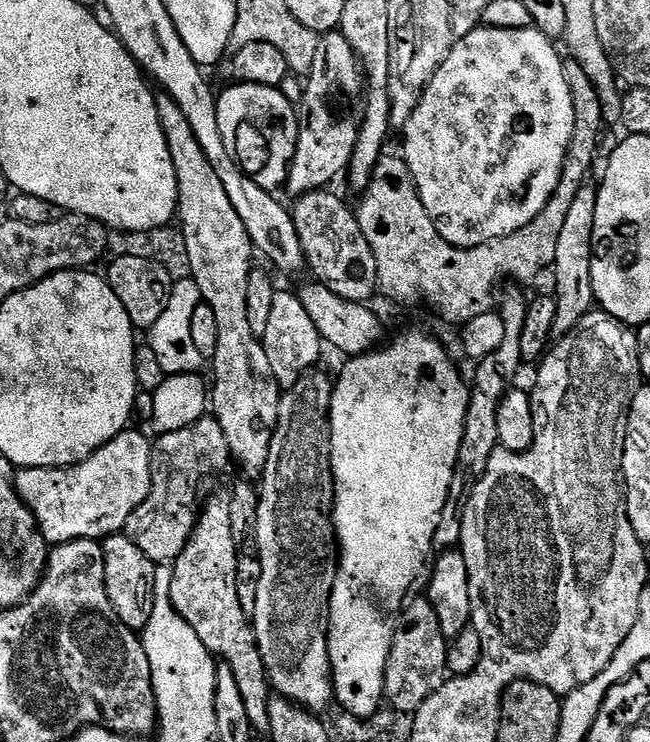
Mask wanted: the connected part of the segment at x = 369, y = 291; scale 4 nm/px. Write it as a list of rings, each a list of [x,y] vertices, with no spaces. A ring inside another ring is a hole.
[[[321,190],[305,196],[295,197],[291,205],[292,221],[298,232],[298,242],[302,244],[307,271],[313,272],[315,279],[324,284],[338,298],[355,304],[363,304],[378,292],[374,254],[362,234],[356,213],[343,200]]]

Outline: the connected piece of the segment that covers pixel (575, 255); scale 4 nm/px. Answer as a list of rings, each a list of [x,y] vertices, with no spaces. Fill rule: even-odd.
[[[585,182],[574,197],[570,211],[566,213],[566,223],[562,225],[562,234],[558,237],[556,251],[556,297],[555,320],[552,330],[553,337],[560,339],[570,332],[588,315],[595,305],[594,282],[592,281],[592,235],[594,234],[594,210],[596,209],[595,187]]]

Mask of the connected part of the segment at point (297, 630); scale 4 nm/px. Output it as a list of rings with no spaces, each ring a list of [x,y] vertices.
[[[309,370],[298,378],[298,382],[292,388],[287,389],[280,397],[280,409],[278,410],[278,422],[272,431],[272,445],[270,455],[276,464],[266,462],[262,473],[262,479],[258,484],[259,502],[257,510],[257,540],[258,554],[261,555],[261,578],[257,584],[257,601],[254,602],[254,610],[250,613],[252,626],[256,630],[256,645],[262,654],[264,669],[268,672],[269,685],[286,700],[293,704],[299,704],[301,708],[308,709],[313,714],[323,713],[323,708],[333,703],[332,691],[332,667],[330,666],[330,650],[328,649],[328,623],[330,622],[330,598],[334,590],[334,578],[336,577],[336,565],[338,563],[338,541],[336,539],[336,521],[332,519],[332,512],[336,508],[336,483],[332,473],[332,390],[334,387],[333,377],[327,376],[321,370]]]

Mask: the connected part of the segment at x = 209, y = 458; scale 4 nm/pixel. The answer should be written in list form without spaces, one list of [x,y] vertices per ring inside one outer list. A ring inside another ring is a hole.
[[[215,418],[199,420],[182,430],[162,432],[155,438],[157,440],[151,441],[152,488],[142,506],[130,514],[126,535],[153,564],[164,566],[180,557],[196,529],[200,509],[198,492],[202,482],[222,473],[228,464],[231,465],[232,459],[226,434]]]

